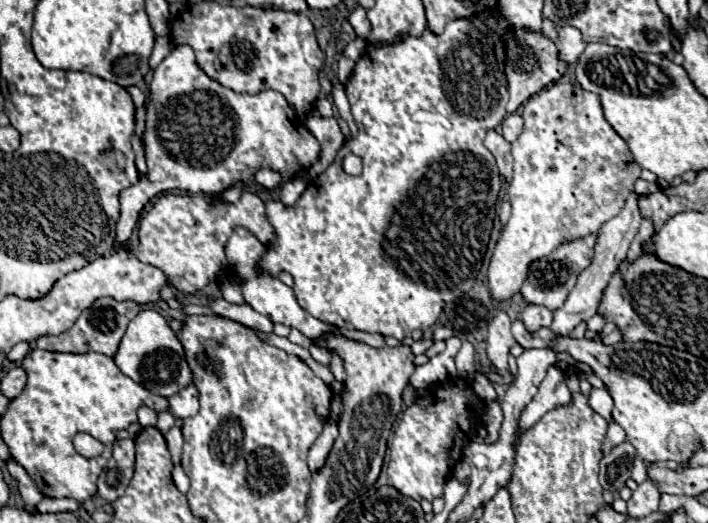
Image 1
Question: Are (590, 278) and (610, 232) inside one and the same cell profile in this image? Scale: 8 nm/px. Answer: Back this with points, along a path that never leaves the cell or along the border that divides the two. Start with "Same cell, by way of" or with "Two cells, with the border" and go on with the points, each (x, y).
Same cell, by way of (602, 255)

